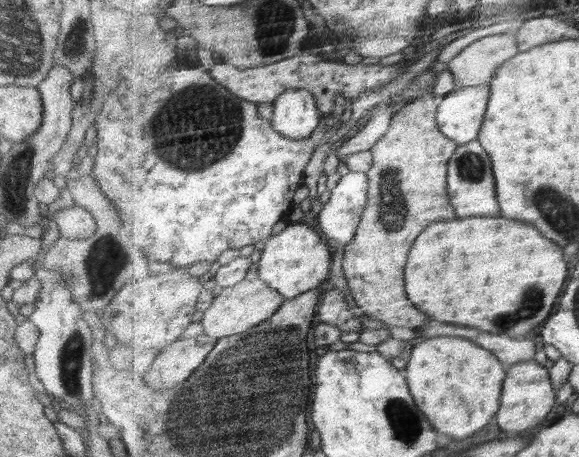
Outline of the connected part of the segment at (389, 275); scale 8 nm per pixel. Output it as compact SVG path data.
M417 96L412 101L418 103L420 109L430 105L432 107L430 111L436 111L436 117L416 117L412 113L412 109L416 109L416 107L406 105L395 114L390 131L372 147L374 165L370 171L367 171L368 177L372 179L370 203L363 215L363 221L360 223L356 241L352 241L345 247L343 261L345 277L358 307L370 319L379 320L389 327L399 326L417 331L432 321L432 317L426 315L424 311L420 311L408 297L406 265L408 265L410 249L414 247L416 239L432 223L452 221L458 217L449 192L448 165L451 164L451 159L460 145L440 129L437 121L439 109L444 100L441 97Z

